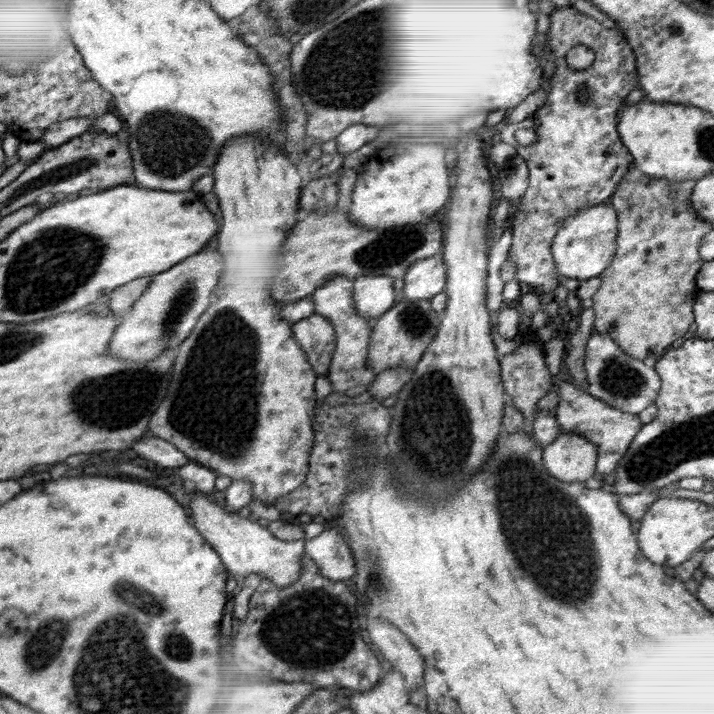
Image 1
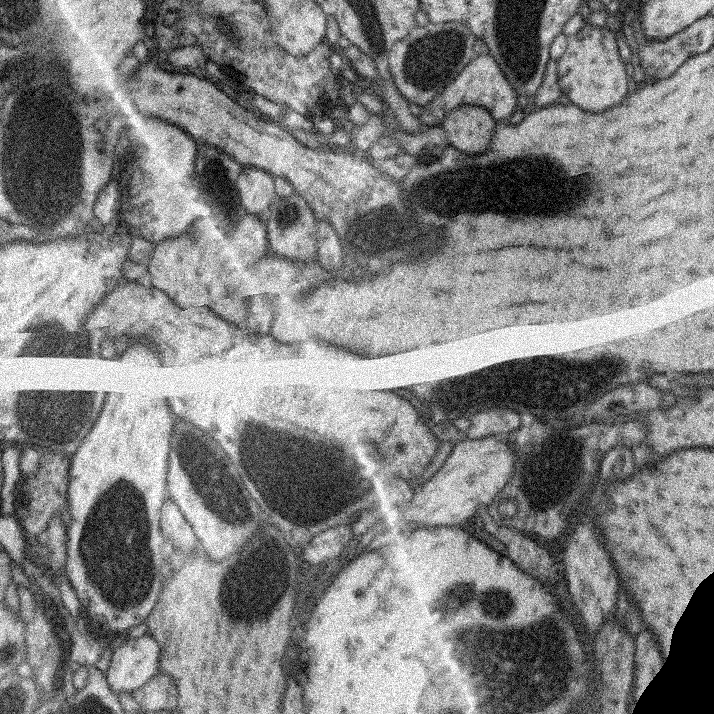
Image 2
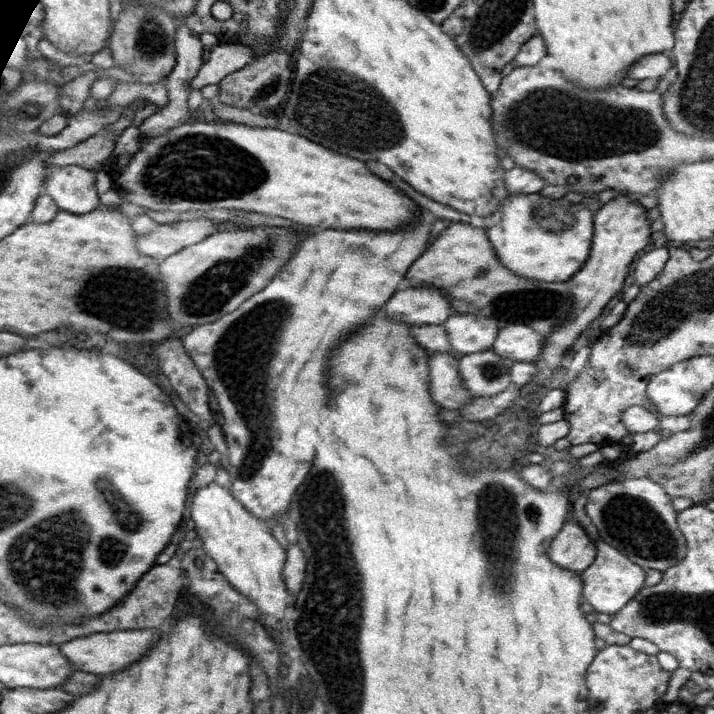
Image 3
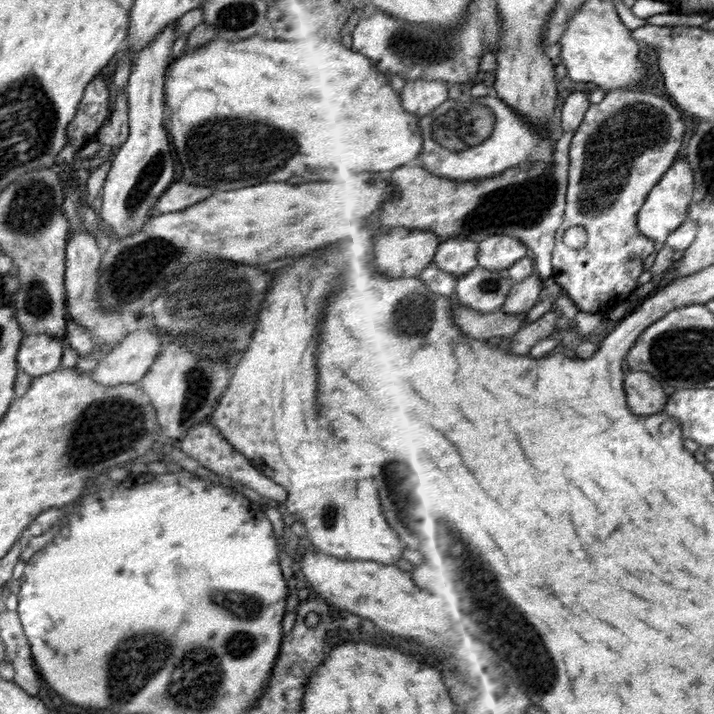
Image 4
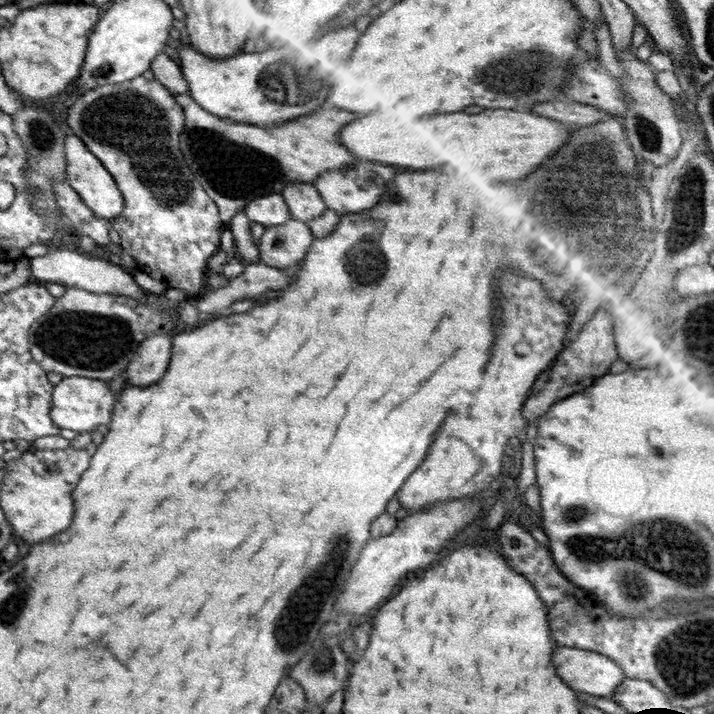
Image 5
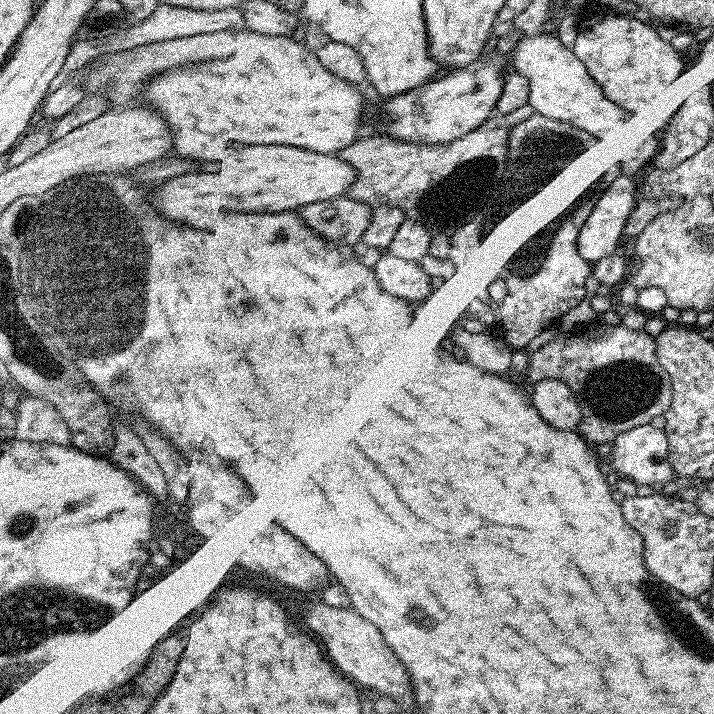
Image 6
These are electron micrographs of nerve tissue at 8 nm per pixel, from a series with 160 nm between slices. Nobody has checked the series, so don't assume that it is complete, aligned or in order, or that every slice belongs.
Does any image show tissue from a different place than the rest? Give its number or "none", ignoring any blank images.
none

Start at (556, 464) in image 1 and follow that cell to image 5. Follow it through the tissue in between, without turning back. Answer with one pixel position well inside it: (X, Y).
(150, 361)

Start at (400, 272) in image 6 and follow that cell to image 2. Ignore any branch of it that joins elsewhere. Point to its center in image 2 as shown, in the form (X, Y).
(292, 228)

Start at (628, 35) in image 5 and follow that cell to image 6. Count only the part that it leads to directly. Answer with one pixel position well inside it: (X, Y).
(38, 140)

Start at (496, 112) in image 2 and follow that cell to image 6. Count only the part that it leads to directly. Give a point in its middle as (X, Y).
(641, 455)

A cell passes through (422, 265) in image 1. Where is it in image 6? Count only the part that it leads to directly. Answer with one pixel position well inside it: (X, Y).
(411, 242)

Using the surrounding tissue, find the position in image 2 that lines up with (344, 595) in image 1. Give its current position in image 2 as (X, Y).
(531, 421)

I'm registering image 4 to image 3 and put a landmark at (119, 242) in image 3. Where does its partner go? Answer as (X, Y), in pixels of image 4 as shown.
(102, 378)

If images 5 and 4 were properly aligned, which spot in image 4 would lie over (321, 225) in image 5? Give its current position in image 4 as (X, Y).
(451, 270)

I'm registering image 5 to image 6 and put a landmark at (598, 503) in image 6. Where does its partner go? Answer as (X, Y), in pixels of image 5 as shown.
(115, 450)

